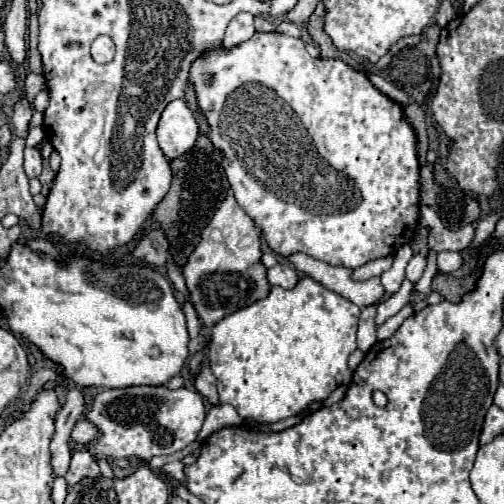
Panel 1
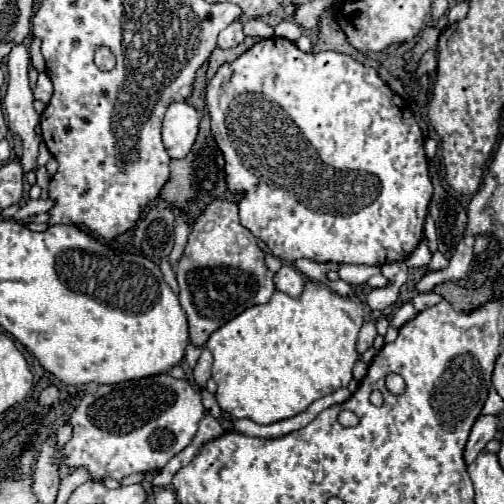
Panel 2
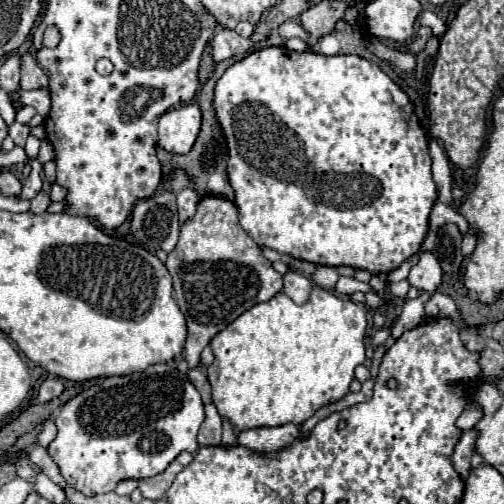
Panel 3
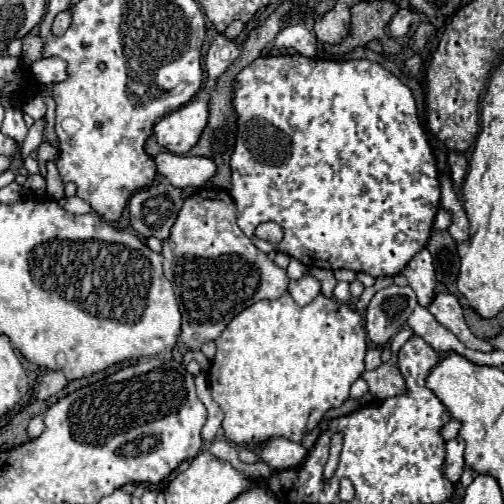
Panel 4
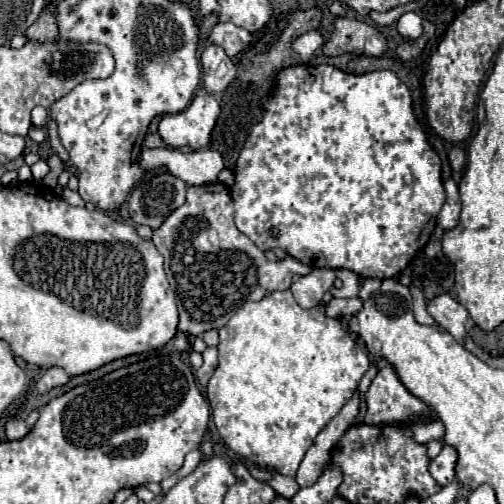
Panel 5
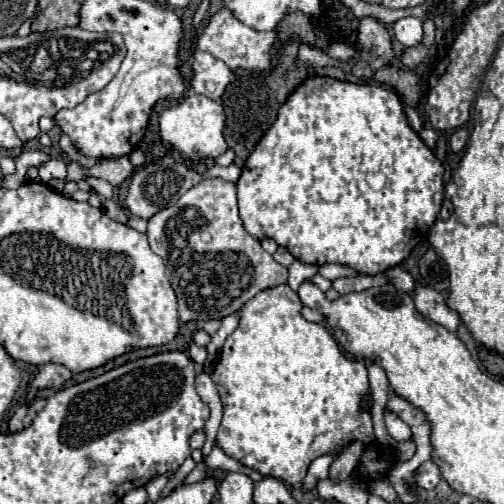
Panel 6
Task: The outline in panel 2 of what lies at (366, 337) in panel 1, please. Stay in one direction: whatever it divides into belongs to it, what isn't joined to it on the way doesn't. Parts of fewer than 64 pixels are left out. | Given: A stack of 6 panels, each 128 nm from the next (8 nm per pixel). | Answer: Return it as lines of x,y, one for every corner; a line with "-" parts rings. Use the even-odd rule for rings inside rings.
392,282
392,284
388,284
386,288
376,288
376,290
372,290
372,292
368,294
366,302
368,302
368,306
370,306
372,310
384,310
384,308
388,308
388,306
392,306
392,304
398,302
398,290
400,290
400,286

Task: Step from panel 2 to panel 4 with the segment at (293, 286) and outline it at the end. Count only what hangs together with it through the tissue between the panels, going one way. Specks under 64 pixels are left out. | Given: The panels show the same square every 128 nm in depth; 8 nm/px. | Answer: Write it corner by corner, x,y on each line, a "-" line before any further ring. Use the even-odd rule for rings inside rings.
306,274
300,280
290,280
288,292
296,304
304,306
304,304
310,304
320,294
320,282

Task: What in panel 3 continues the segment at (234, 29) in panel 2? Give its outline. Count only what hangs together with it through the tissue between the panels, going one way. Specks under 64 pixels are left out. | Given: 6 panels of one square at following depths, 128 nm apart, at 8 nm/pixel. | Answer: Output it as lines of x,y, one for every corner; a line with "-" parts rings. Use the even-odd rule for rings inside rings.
220,30
214,38
212,38
212,56
214,56
214,62
220,62
220,60
226,60
234,54
240,54
240,52
248,52
250,50
250,40
238,36
234,30

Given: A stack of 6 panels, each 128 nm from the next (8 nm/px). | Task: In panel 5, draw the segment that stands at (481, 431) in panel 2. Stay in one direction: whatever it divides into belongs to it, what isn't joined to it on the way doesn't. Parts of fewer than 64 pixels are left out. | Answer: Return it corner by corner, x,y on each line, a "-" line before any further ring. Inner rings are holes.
444,444
442,452
432,460
430,474
440,486
446,486
456,478
456,470
454,470
456,460
458,460
458,454
456,454
454,446
448,446
448,444

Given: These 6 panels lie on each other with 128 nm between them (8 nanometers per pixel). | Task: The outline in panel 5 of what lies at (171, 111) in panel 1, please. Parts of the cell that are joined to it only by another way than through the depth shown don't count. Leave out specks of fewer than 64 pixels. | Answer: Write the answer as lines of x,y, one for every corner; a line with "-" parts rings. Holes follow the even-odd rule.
198,94
198,96
192,98
190,106
184,108
182,112
162,116
158,134
172,148
188,146
192,150
200,150
200,148
208,146
208,140
210,140
210,134
212,134
212,128
214,128
218,116
220,116
220,104
216,102
216,98
212,94

